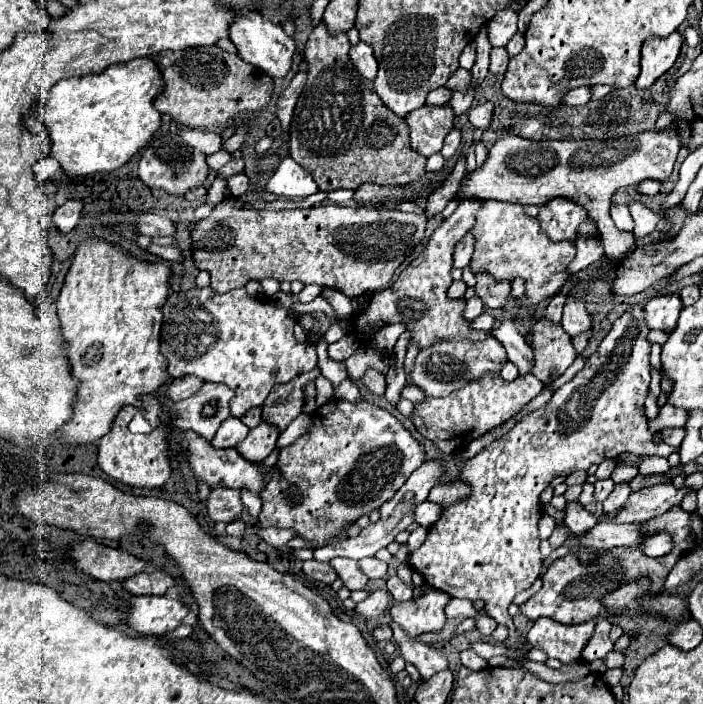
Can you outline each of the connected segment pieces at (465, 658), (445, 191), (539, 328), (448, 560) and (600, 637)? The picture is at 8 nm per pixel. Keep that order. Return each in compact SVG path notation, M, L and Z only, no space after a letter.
M467 649L460 652L460 661L463 666L466 666L475 671L479 671L489 667L488 661L479 657L471 649Z
M461 155L444 183L429 196L428 207L425 210L427 219L441 213L448 202L457 193L460 181L466 173L466 157Z
M539 319L527 333L525 339L533 335L533 351L535 365L533 375L539 377L545 385L561 377L567 367L575 361L577 353L571 345L571 337L565 333L561 323L553 323L549 319Z
M633 305L621 315L609 335L601 341L599 349L585 361L585 367L563 387L559 387L551 401L523 417L507 435L493 441L479 455L467 461L461 471L461 479L471 485L469 499L449 505L443 509L441 519L429 527L425 543L413 553L411 565L425 577L425 583L431 587L449 593L451 597L481 599L487 613L501 625L509 627L511 647L527 647L527 640L521 641L516 633L507 607L513 603L515 595L529 589L531 583L541 573L541 553L539 553L539 535L537 521L539 513L539 493L559 475L573 471L587 471L591 465L599 465L603 459L615 459L617 455L629 451L635 455L659 455L669 457L673 451L669 445L653 443L653 435L647 429L645 417L645 399L649 393L649 353L651 343L647 339L649 327L645 321L645 309Z
M599 617L597 625L595 625L595 635L587 643L587 649L583 649L583 659L585 661L603 659L613 649L613 641L609 639L609 631L611 631L611 623L607 619Z

